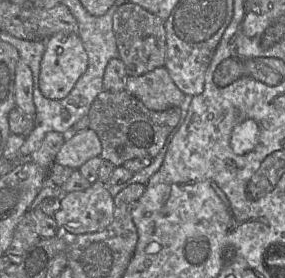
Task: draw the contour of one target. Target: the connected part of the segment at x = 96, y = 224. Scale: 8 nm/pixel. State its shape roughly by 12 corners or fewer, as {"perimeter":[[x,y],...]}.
{"perimeter":[[108,184],[64,194],[54,219],[72,237],[105,229],[114,197]]}

